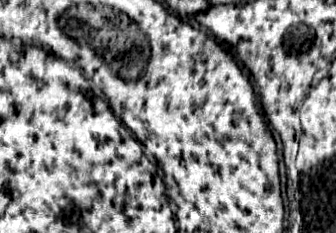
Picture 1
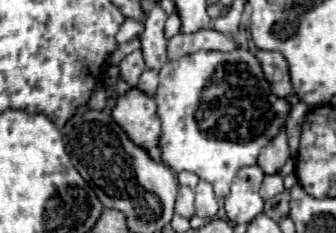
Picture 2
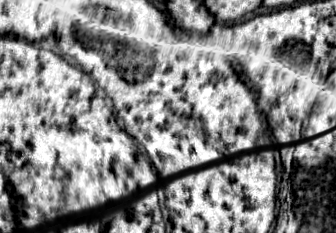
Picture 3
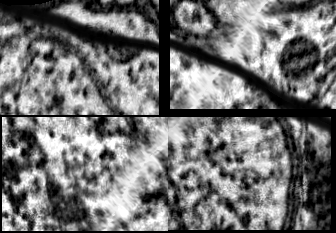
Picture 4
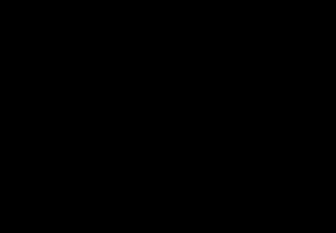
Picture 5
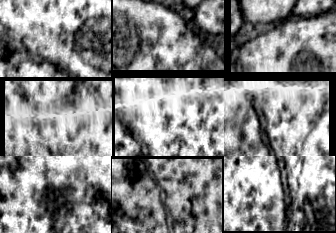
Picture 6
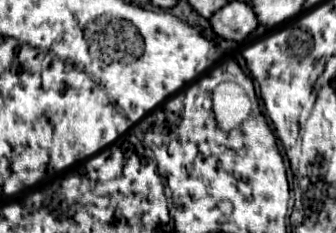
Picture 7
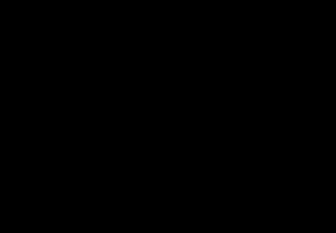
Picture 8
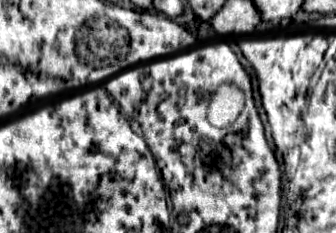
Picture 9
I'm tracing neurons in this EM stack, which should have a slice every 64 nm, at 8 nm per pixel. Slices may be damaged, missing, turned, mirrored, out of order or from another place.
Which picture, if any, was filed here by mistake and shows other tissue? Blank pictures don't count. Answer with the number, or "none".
2

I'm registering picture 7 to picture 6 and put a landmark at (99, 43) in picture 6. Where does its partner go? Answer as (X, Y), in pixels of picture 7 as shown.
(105, 42)

